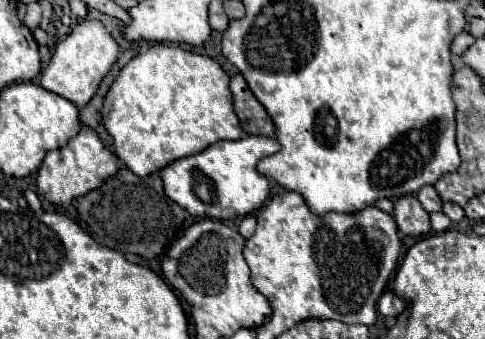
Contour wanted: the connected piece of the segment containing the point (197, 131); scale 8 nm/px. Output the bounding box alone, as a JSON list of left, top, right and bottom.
[103,44,243,178]

